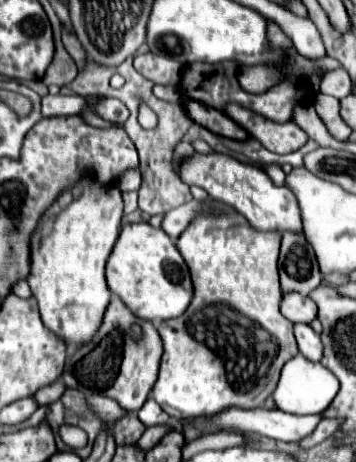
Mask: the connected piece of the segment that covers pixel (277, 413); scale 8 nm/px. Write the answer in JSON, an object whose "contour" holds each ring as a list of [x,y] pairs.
{"contour":[[[230,407],[218,415],[214,415],[210,421],[218,429],[238,429],[238,431],[252,431],[262,437],[272,437],[280,441],[302,441],[308,437],[318,421],[321,421],[321,415],[292,415],[280,409],[268,411],[268,409],[238,409]]]}

